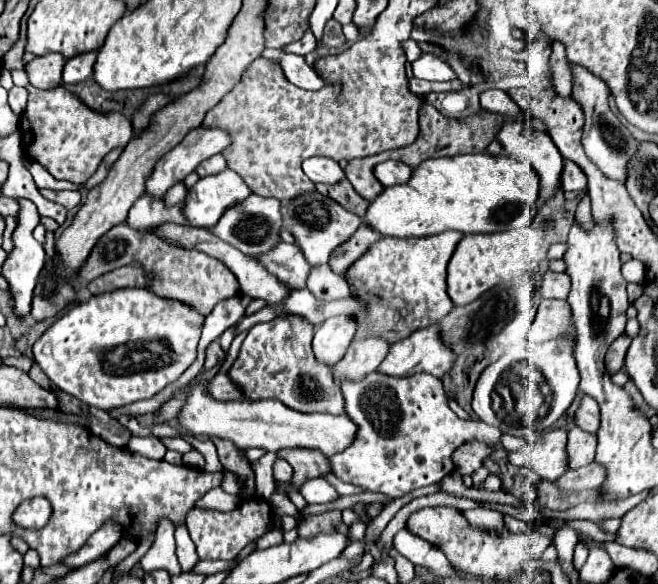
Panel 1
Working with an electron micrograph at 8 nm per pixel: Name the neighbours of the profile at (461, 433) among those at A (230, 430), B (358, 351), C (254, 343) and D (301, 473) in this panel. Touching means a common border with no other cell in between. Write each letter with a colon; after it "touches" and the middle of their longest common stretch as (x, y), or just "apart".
A: touches (355, 435)
B: touches (357, 381)
C: touches (343, 399)
D: touches (328, 464)

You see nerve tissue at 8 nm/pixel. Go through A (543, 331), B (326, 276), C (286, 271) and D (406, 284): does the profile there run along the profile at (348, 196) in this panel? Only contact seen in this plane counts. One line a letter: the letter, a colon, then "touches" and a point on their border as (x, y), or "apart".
A: apart
B: apart
C: apart
D: apart

